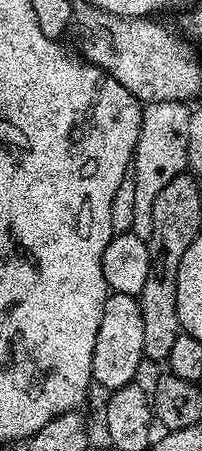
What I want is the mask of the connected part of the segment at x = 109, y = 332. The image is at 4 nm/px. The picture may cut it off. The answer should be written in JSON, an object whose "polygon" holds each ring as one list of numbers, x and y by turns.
{"polygon":[[111,292,104,303,104,311,100,315,100,331,96,331,96,347,92,351,92,375,97,384,102,384,106,391,113,391,131,384,138,373,138,368,144,365,144,319,140,315,137,297]]}

